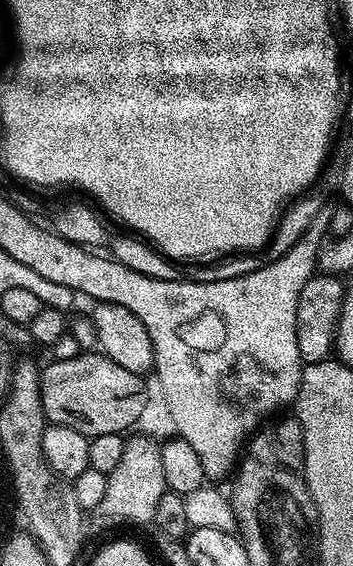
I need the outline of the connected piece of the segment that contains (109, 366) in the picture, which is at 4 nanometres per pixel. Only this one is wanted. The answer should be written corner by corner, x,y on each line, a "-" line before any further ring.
83,351
75,359
50,360
49,366
41,369
41,398
46,418
54,425
66,425
79,431
84,437
94,438
112,433
124,434
138,424
146,399
146,382
142,374
119,367
100,351

